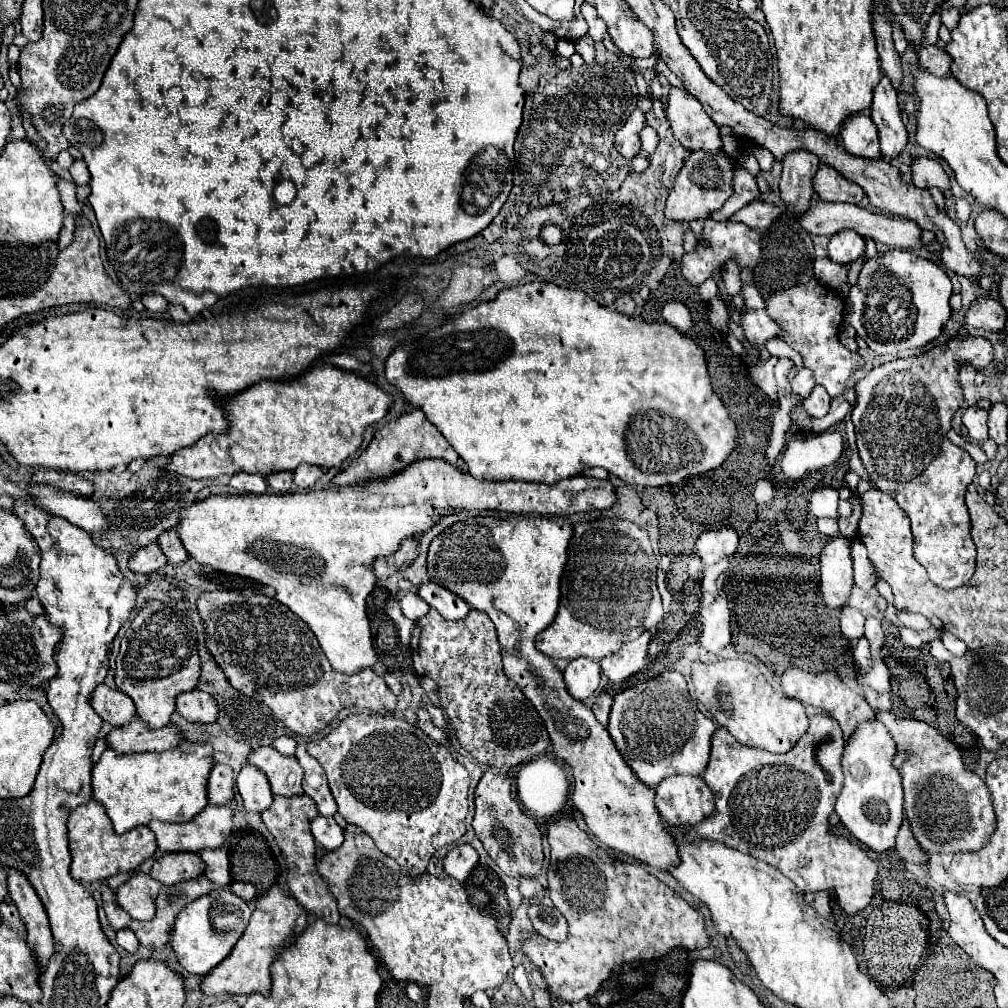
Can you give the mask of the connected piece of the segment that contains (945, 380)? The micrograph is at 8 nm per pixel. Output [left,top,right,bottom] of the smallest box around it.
[851,337,993,589]

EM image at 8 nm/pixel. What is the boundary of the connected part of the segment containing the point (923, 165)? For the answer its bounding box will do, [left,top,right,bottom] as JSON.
[913,157,949,191]

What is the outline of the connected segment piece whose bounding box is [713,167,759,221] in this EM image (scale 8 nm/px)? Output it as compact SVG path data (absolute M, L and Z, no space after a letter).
M737 167L737 177L733 179L733 183L735 183L735 193L717 213L713 213L715 221L727 221L737 209L745 207L749 201L759 197L757 181L743 167Z

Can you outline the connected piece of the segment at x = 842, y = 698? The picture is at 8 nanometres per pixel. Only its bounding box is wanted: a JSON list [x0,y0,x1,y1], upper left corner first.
[781,667,875,741]

